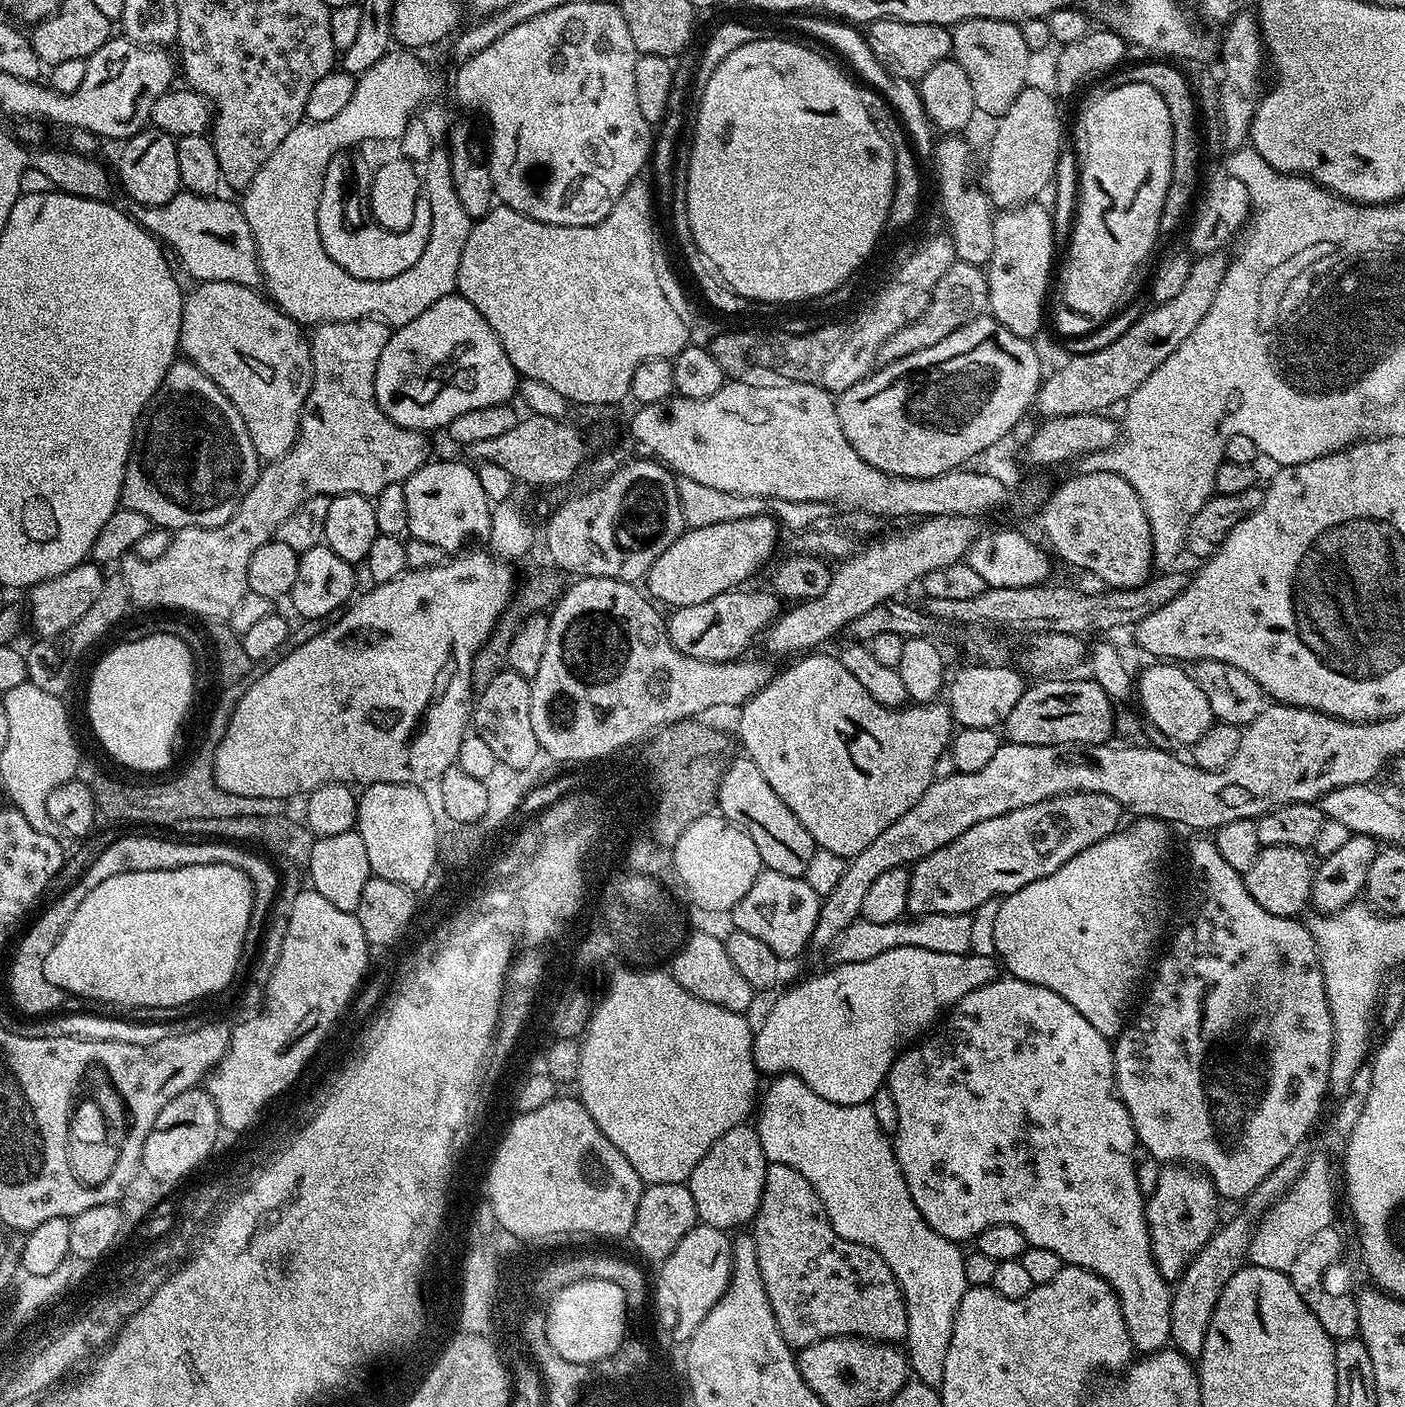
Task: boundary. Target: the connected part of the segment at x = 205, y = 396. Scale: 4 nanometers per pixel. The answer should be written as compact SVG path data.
M187 358L170 366L162 386L152 395L139 424L132 453L126 466L124 485L120 491L123 507L146 514L153 526L179 530L222 526L238 510L242 498L260 476L262 461L246 434L242 414L234 410L230 398L214 386L212 379Z

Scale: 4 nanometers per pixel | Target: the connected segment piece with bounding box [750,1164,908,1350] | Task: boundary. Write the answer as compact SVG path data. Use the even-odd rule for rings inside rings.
M769 1164L762 1190L762 1202L750 1228L756 1244L758 1270L764 1283L770 1310L778 1322L784 1343L799 1350L835 1336L859 1336L873 1342L900 1342L908 1334L904 1294L890 1266L872 1248L850 1242L832 1229L832 1223L812 1184L785 1164Z

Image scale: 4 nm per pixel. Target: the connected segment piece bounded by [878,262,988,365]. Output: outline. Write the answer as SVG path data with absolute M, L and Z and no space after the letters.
M952 264L942 278L934 286L920 317L912 320L902 330L890 334L886 342L882 342L880 355L878 357L881 365L892 364L896 360L906 358L906 354L918 354L918 350L926 350L930 346L935 346L937 342L942 342L946 334L954 334L966 322L975 320L976 317L985 315L988 308L988 277L985 269L978 264Z

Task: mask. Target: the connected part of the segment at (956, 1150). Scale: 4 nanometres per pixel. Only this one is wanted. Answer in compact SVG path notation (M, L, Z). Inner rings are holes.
M1007 974L992 980L986 986L978 986L978 990L970 990L970 994L961 998L947 1013L943 1024L944 1032L948 1036L929 1035L915 1046L901 1051L890 1066L886 1081L888 1093L894 1098L894 1106L898 1106L898 1130L891 1137L892 1148L896 1152L898 1166L906 1178L906 1186L914 1198L914 1206L918 1206L918 1214L922 1214L929 1226L938 1234L942 1234L942 1238L957 1242L975 1241L976 1236L982 1234L982 1230L999 1224L1009 1224L1022 1230L1031 1247L1054 1250L1054 1254L1058 1254L1058 1258L1062 1258L1065 1265L1084 1268L1095 1276L1101 1276L1116 1291L1126 1330L1137 1353L1161 1352L1169 1347L1172 1339L1172 1288L1170 1281L1158 1270L1152 1253L1146 1193L1140 1188L1138 1180L1136 1130L1122 1098L1116 1092L1114 1058L1109 1037L1098 1034L1098 1030L1094 1030L1094 1026L1090 1026L1090 1022L1086 1022L1086 1018L1082 1018L1082 1014L1078 1014L1078 1010L1074 1010L1070 1002L1066 1002L1066 998L1054 994L1054 990Z

